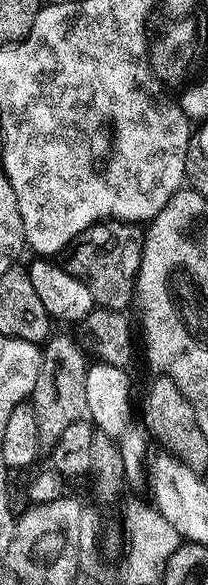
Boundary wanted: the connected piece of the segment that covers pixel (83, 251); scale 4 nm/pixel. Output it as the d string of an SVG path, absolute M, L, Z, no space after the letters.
M118 221L98 224L87 228L72 244L65 247L63 265L66 272L75 276L75 280L83 280L83 284L87 284L94 303L100 309L125 312L130 309L135 298L144 243L145 236L140 225Z

